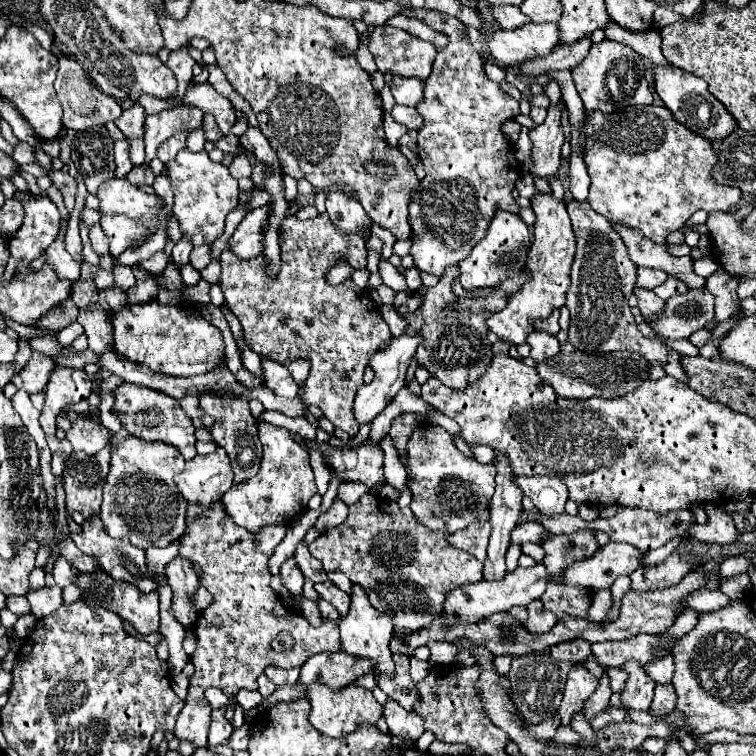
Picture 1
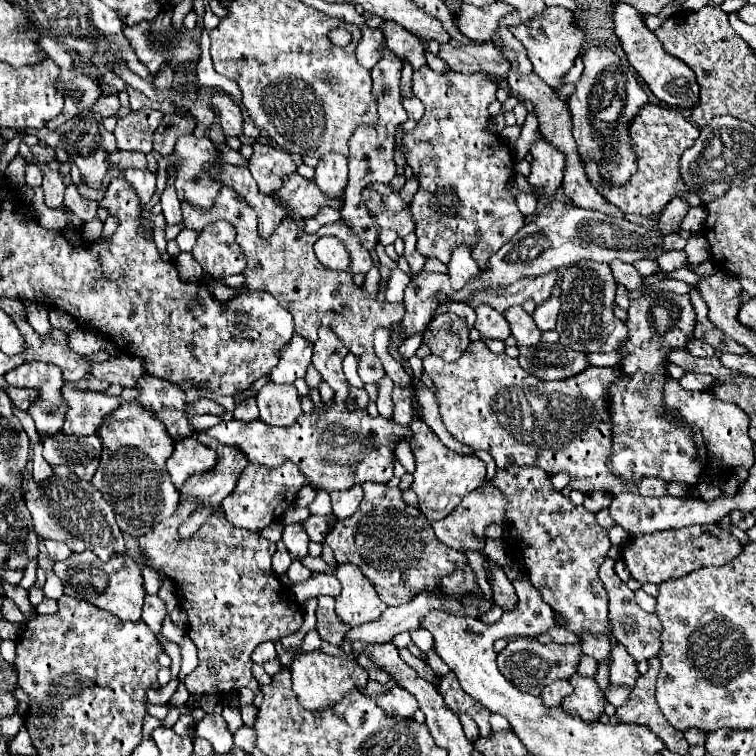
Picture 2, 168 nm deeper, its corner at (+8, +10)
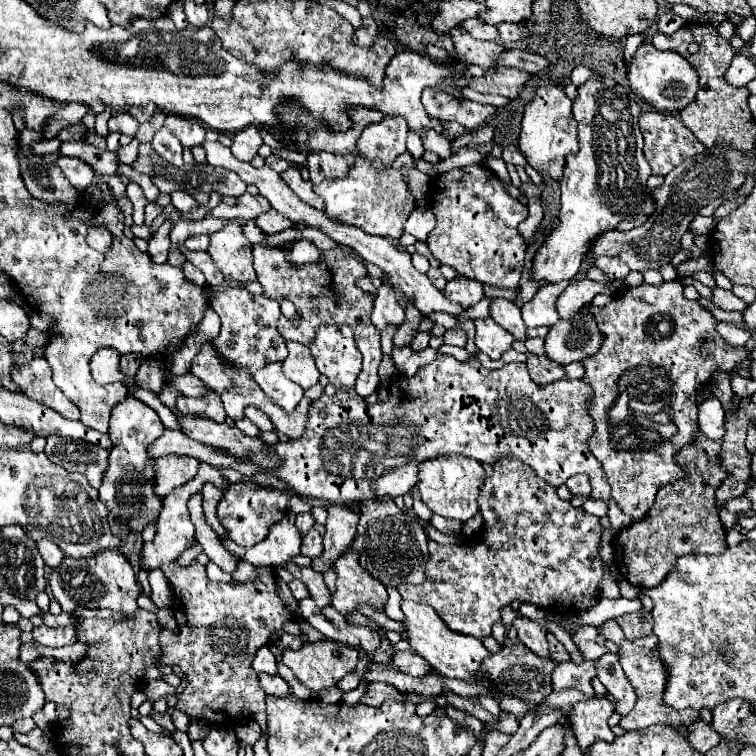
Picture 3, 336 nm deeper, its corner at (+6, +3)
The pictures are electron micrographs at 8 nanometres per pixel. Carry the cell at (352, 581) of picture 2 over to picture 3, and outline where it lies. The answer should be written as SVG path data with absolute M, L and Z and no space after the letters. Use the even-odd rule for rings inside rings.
M348 551L336 563L332 565L338 579L336 579L336 591L332 595L332 605L342 613L348 615L350 611L356 611L358 603L366 603L374 607L376 603L386 603L388 593L386 587L374 579L360 563L358 553Z

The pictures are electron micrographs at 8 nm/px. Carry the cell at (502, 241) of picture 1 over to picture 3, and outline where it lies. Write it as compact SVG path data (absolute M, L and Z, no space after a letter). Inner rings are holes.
M460 277L460 279L448 281L448 285L444 287L444 295L450 301L460 303L464 309L470 309L484 297L484 291L482 291L482 283L480 281Z

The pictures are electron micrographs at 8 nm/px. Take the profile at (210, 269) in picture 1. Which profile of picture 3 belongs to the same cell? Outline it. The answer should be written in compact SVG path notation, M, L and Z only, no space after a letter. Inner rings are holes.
M232 219L210 235L208 253L228 281L256 281L252 267L252 243L246 239L242 221Z

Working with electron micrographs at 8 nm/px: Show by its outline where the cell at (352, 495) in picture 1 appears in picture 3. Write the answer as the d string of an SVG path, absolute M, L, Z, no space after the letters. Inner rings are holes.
M342 505L328 509L324 551L320 557L312 559L310 565L316 573L326 573L332 567L332 563L350 549L356 537L356 525L358 525L358 513Z

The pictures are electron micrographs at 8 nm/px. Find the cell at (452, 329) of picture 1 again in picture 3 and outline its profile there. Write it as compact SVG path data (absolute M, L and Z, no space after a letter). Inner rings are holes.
M454 327L454 329L448 329L444 333L444 343L446 345L456 345L456 347L464 347L466 345L466 333L460 329L460 327Z

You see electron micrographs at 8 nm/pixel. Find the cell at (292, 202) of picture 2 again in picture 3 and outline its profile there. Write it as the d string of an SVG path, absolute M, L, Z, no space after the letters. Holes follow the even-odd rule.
M410 153L398 155L392 161L390 171L384 169L384 163L380 159L370 161L362 155L356 155L346 179L326 179L324 183L316 185L314 191L324 199L324 205L326 205L324 213L328 217L342 221L342 223L352 223L366 233L398 241L404 235L404 223L410 211L414 211L416 207L416 201L402 175L404 167L408 169L416 167Z

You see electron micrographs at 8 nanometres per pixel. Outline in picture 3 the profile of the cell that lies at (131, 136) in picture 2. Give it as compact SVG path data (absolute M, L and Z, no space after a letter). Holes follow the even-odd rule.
M150 121L148 123L142 123L140 125L140 129L138 129L138 133L136 133L136 139L140 141L140 143L146 143L146 141L152 141L152 135L154 135L154 131L156 131L158 127L156 125L152 125Z

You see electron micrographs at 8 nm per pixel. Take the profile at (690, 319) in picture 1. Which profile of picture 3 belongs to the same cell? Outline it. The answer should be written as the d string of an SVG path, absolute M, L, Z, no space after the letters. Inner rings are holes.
M676 279L676 281L662 281L660 285L646 285L646 283L642 283L642 285L638 285L638 287L628 287L628 289L624 289L622 293L618 293L618 295L614 295L614 299L608 303L608 305L604 305L604 307L596 307L596 305L586 305L586 311L590 313L590 315L594 315L594 319L596 319L596 323L598 323L598 329L600 329L600 333L602 333L602 347L598 349L598 353L596 355L590 355L590 357L586 357L586 359L582 359L582 365L584 365L584 369L586 369L586 375L584 375L584 383L586 385L590 385L592 387L592 399L590 399L590 403L588 403L588 415L592 417L592 421L594 421L594 433L590 435L590 439L588 439L588 447L590 447L590 451L592 451L592 455L602 463L602 471L604 471L604 477L606 477L606 481L608 481L608 485L612 487L612 499L618 503L618 507L630 517L630 519L634 519L634 521L638 521L638 519L642 519L644 515L646 515L646 511L652 507L652 503L654 503L654 497L656 497L656 493L658 493L658 489L664 485L664 483L672 483L672 481L676 481L676 479L684 479L684 471L680 469L680 465L674 461L674 457L676 457L676 453L684 447L684 445L688 445L690 441L692 441L692 435L698 431L698 409L696 409L696 395L698 395L698 389L700 389L700 385L704 385L704 383L708 383L710 379L712 379L712 375L714 373L718 373L718 371L732 371L740 361L744 361L744 359L748 359L750 357L750 351L746 349L746 347L732 347L732 345L728 345L718 333L716 333L716 319L714 319L714 315L708 311L708 309L704 309L698 301L688 301L688 299L684 299L684 295L682 295L682 283Z

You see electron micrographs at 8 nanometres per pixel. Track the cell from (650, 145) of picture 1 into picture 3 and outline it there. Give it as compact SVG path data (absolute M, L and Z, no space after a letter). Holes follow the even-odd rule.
M650 111L642 113L640 117L640 129L644 135L644 151L646 159L652 167L652 175L668 175L674 167L678 167L684 159L694 157L704 151L704 145L694 137L692 131L688 131L682 123L682 119L674 113L660 113L660 111Z

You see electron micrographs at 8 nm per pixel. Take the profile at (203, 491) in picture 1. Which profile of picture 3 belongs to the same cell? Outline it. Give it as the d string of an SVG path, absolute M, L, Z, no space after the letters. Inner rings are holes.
M166 455L148 463L154 469L154 491L158 497L166 497L172 489L186 485L198 473L198 461L184 455Z

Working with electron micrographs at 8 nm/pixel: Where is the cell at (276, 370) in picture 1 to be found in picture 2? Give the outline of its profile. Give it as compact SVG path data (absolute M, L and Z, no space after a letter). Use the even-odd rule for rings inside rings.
M294 334L290 344L280 352L278 364L270 370L270 380L276 384L294 384L294 380L306 376L306 368L310 366L312 344Z

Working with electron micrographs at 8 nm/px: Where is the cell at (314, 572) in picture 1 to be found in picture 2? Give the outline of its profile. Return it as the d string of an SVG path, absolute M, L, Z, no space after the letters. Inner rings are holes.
M294 560L286 574L288 574L288 578L292 580L292 584L296 584L296 582L304 582L304 580L308 580L308 578L312 576L312 570L308 570L300 560Z

